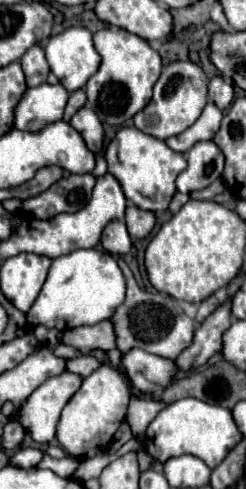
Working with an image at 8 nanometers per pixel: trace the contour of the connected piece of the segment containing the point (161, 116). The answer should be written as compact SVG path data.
M174 61L162 69L160 79L154 85L154 95L150 103L134 115L134 127L146 135L166 141L172 135L180 135L186 131L202 113L206 105L206 87L208 77L204 71L192 61Z

